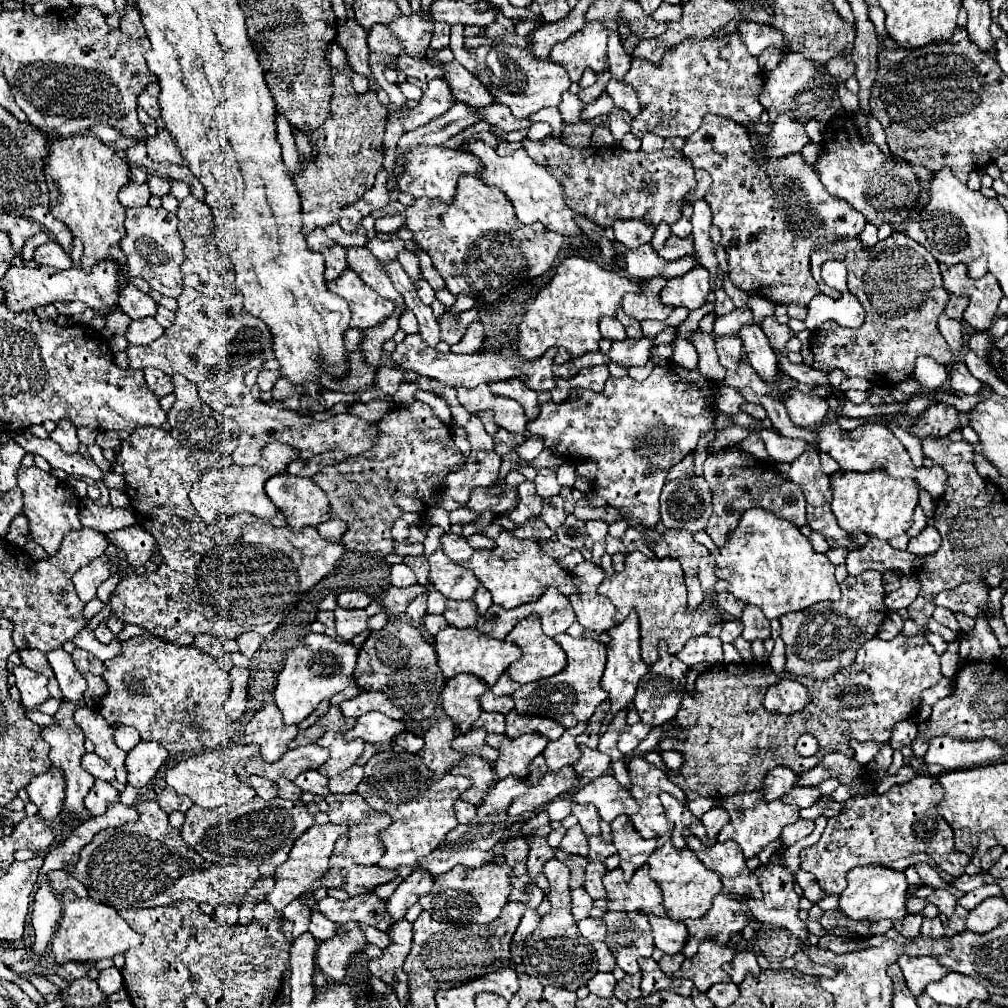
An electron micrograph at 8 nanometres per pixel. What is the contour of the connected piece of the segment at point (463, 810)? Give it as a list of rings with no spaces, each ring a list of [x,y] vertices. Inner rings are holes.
[[[456,801],[456,815],[458,815],[458,821],[460,823],[468,823],[468,821],[472,821],[472,817],[476,815],[476,807],[474,805],[470,805],[470,803],[464,803],[464,801]]]

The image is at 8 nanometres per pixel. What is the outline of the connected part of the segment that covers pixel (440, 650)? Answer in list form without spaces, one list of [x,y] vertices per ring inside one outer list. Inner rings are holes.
[[[450,625],[438,631],[438,635],[434,637],[434,649],[438,657],[438,667],[442,669],[446,679],[456,677],[460,673],[470,673],[470,675],[480,677],[488,685],[494,685],[498,677],[508,669],[508,665],[520,659],[520,647],[512,645],[512,641],[494,639],[476,629],[458,629]]]

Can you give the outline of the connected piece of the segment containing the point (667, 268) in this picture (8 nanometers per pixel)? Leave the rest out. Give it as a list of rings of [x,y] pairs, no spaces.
[[[612,241],[612,247],[616,249],[616,265],[624,261],[624,273],[630,279],[652,279],[652,277],[664,277],[666,281],[672,277],[680,277],[688,273],[692,267],[696,267],[696,261],[692,257],[682,257],[676,261],[666,261],[658,253],[654,253],[652,245],[642,245],[640,249],[624,249],[618,241]]]

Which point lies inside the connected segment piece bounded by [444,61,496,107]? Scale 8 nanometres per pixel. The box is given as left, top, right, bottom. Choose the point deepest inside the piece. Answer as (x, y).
(464, 85)

